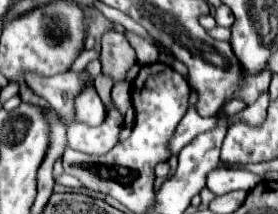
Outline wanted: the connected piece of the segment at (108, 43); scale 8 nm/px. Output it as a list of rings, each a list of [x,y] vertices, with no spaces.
[[[104,33],[102,37],[102,73],[112,81],[126,81],[128,71],[136,63],[136,53],[122,33]]]

